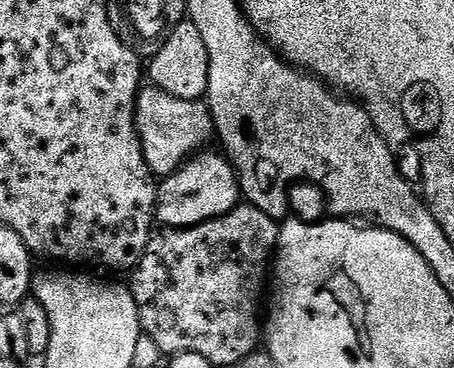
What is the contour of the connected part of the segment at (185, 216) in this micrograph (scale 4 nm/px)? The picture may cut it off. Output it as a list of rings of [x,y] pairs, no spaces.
[[[185,166],[174,175],[165,177],[157,187],[156,215],[163,227],[183,228],[224,216],[240,200],[239,181],[235,175],[224,176],[220,168]]]

